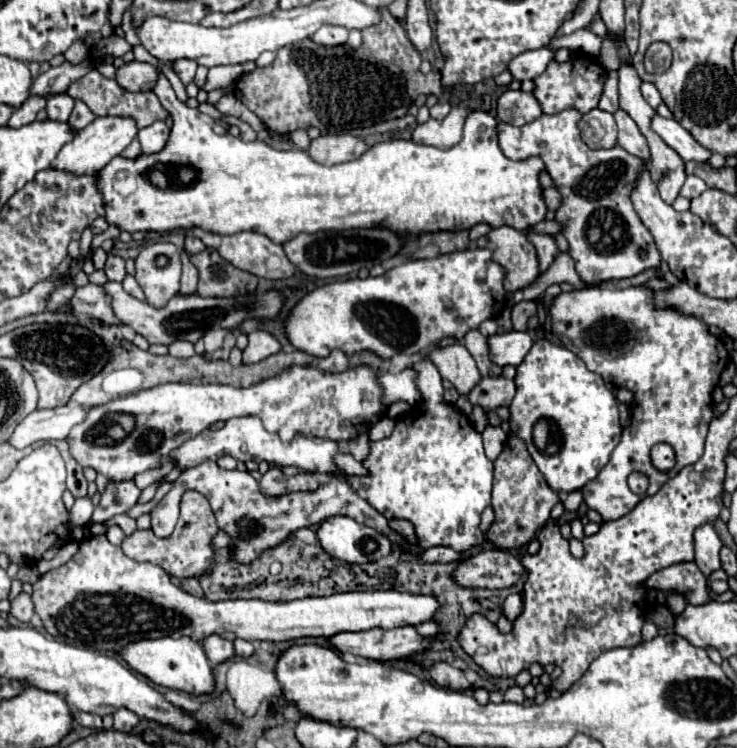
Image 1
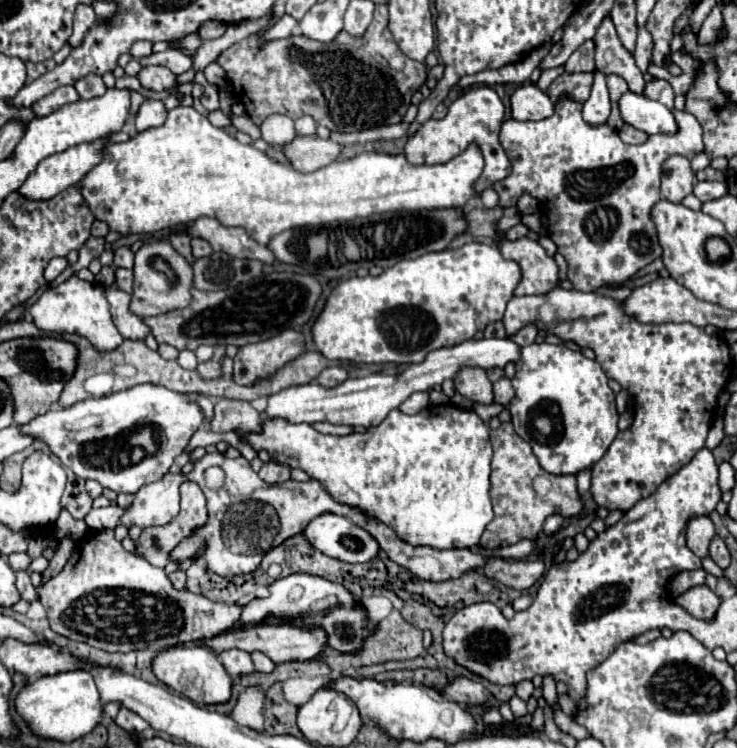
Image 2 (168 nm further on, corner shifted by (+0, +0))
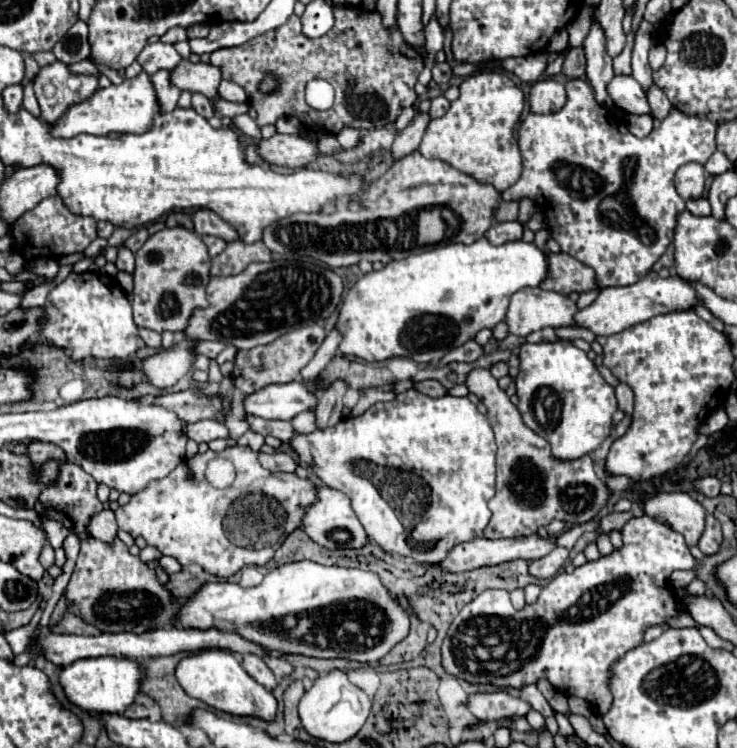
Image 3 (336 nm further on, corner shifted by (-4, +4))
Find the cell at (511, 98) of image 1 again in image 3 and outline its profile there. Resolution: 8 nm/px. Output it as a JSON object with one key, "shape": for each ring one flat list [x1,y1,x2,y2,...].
{"shape":[[538,80,530,90,530,110,536,114,558,112,566,104,566,90,562,82]]}

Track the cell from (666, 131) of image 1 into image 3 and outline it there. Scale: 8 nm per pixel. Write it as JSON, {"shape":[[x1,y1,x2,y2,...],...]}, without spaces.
{"shape":[[614,76,608,84,608,94,618,108,628,114,650,114,646,92,632,76]]}

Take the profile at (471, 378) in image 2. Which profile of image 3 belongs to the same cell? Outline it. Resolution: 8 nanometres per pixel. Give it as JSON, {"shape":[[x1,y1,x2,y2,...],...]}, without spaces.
{"shape":[[474,368,466,378,466,386,488,408,488,422,498,446,496,494,490,500,492,518,484,528,484,536,490,540,530,536,538,528,546,528,554,518,566,524,586,524,596,518,596,514,608,504,610,490,596,474,592,458,580,456,578,460,558,460,552,452,546,456,546,448,550,448,550,444,534,430,526,428,518,408,510,402,506,392,500,390,490,370]]}

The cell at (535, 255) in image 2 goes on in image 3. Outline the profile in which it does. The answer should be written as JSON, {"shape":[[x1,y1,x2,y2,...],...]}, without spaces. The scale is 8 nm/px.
{"shape":[[550,254,550,276,540,284,540,288,568,296,572,292,582,294,598,290,598,280,596,272,580,260,566,254]]}

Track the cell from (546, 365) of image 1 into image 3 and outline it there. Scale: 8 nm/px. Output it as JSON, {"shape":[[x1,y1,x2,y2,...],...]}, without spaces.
{"shape":[[560,340,556,344,542,342,542,344,522,344,520,348,520,374,516,378,518,388,518,410,522,414,522,420,528,428,538,432,542,438,546,438,552,446,552,454,558,460,574,460,584,454,590,454,596,450,606,436,610,436,612,426,612,414,618,410,614,388,604,382,600,372,596,370,596,364,576,348,574,344]]}

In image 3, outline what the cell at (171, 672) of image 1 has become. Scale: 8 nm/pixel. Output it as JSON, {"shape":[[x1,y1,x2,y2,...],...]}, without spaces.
{"shape":[[204,650,180,660,176,678,188,696,202,700,216,710,232,716,254,716,266,722,276,718,278,702,272,692,258,684,228,650]]}

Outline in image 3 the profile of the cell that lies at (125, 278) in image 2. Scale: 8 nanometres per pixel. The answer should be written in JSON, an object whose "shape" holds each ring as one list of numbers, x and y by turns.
{"shape":[[120,246,120,248,118,248,116,268,118,268,118,270,124,270,124,272,132,272,132,270,134,270,134,254,132,254,126,246]]}

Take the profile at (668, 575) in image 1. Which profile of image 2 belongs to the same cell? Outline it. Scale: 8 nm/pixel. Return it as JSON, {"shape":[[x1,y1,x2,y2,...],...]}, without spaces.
{"shape":[[706,584,688,588,682,596,676,598,676,602,682,608,686,608,692,616,704,618,704,620,710,620,720,606,720,598]]}

